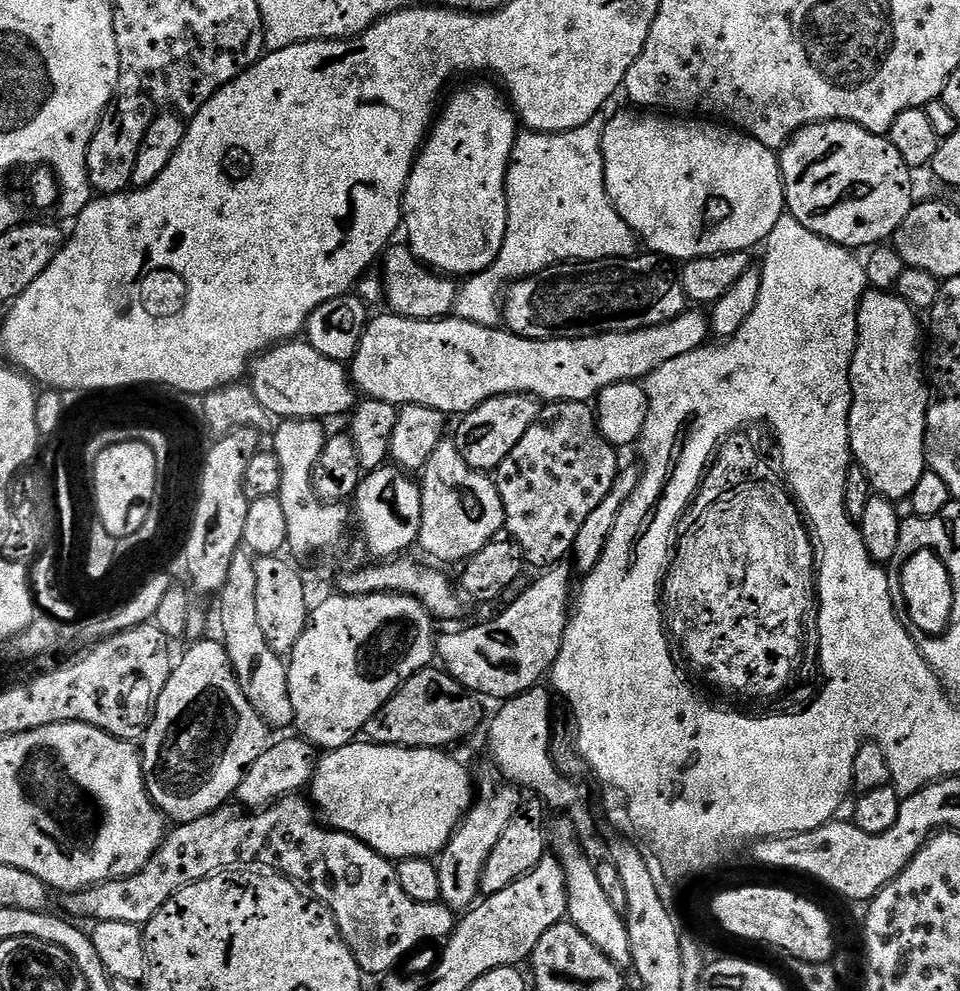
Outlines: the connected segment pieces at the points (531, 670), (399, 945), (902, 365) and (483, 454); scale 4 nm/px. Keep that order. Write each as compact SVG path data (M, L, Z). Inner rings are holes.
M561 562L543 569L537 576L540 577L509 608L502 609L493 620L488 620L485 624L476 624L473 628L464 628L461 632L448 632L445 636L443 633L437 639L436 652L443 671L469 693L480 698L489 696L490 699L496 700L495 702L503 702L537 687L541 683L540 679L543 676L545 679L551 673L552 663L558 658L558 650L562 650L564 631L568 629L570 601L574 596L574 568L571 563Z
M300 794L283 796L275 804L269 804L267 808L255 814L244 814L248 816L235 816L232 812L221 810L211 812L209 816L203 816L194 822L176 824L173 832L171 829L165 835L164 841L160 843L150 862L146 862L146 866L142 866L138 874L130 874L126 878L118 878L105 884L95 884L92 888L84 888L80 892L65 895L63 911L77 921L130 922L143 926L150 922L150 918L154 918L154 914L158 914L158 910L162 910L162 906L166 906L166 902L170 902L170 898L174 898L178 890L208 876L223 873L225 870L236 870L241 866L259 866L261 869L283 874L307 886L311 895L332 911L340 937L354 954L361 973L391 973L395 969L392 967L407 952L414 951L419 944L424 944L427 940L443 941L451 936L456 928L457 913L451 912L442 903L414 902L414 898L410 898L410 894L406 894L406 890L402 890L402 885L398 883L396 864L393 861L387 860L373 848L366 846L366 842L325 826L314 815L309 801L305 797L304 801L302 797Z
M895 291L865 292L864 297L860 299L856 353L850 370L852 405L848 415L848 433L852 454L855 463L866 474L873 493L885 496L893 502L907 501L912 495L914 486L918 486L918 478L922 478L926 470L924 439L930 388L926 383L926 364L922 359L920 320L916 316L919 316L917 309L911 308Z
M515 392L505 396L495 396L492 400L482 402L473 412L467 413L464 420L456 428L454 439L458 446L458 454L466 458L466 462L474 470L491 473L522 442L522 434L534 426L540 416L542 404L535 396L526 392Z

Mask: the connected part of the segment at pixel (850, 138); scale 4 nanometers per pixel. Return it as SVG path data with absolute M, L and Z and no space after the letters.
M822 120L799 128L779 149L787 211L806 230L849 250L871 249L895 237L914 207L913 169L902 162L887 135L875 136L850 120Z

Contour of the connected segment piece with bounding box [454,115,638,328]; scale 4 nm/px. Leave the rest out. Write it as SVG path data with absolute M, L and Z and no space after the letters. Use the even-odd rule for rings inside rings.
M603 115L590 118L586 126L578 126L574 130L565 132L530 132L521 131L516 138L516 145L512 151L512 157L508 163L508 173L506 174L506 206L508 207L508 217L506 218L506 238L498 258L489 268L482 270L477 276L469 276L459 285L456 293L455 315L462 320L469 320L475 324L481 324L487 328L495 328L502 320L502 297L506 289L517 280L524 280L527 276L538 274L542 270L552 267L553 264L565 262L591 262L593 260L627 260L630 256L637 255L638 237L633 232L632 227L624 221L618 214L618 210L610 202L608 191L606 190L606 178L604 177L604 155L602 154L602 134L606 123Z

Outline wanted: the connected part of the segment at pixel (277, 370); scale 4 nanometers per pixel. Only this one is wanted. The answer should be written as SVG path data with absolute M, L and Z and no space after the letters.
M280 342L259 353L250 365L250 387L269 417L280 420L324 422L327 416L347 417L358 403L349 369L341 361L318 354L306 342Z

